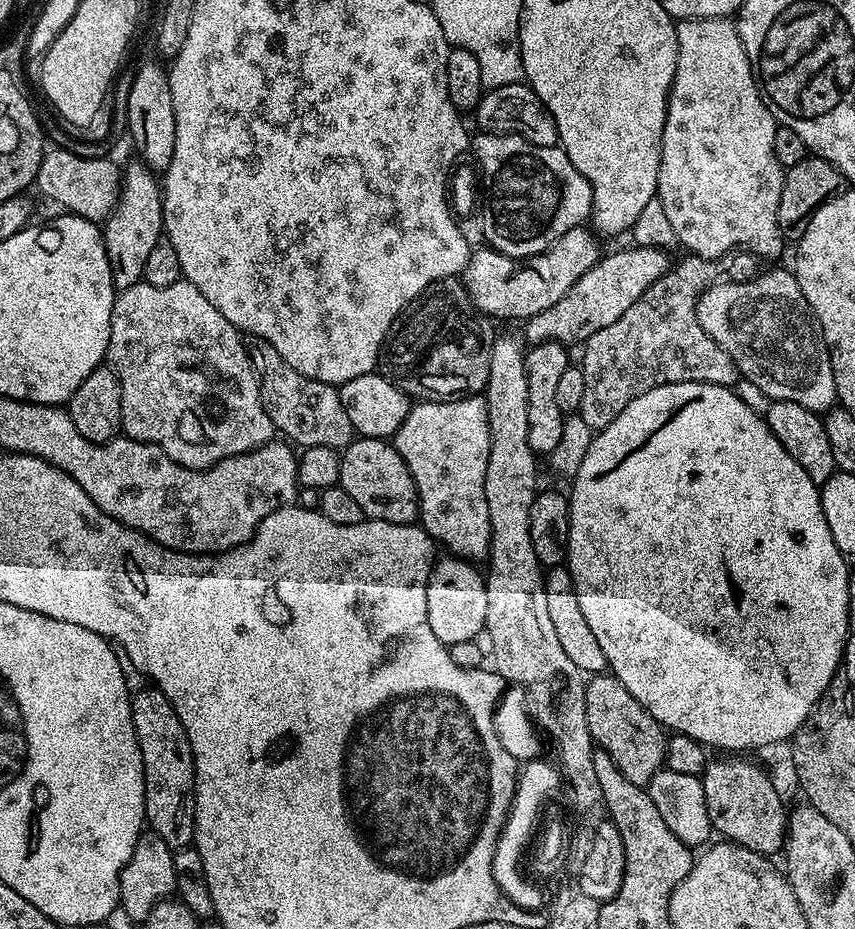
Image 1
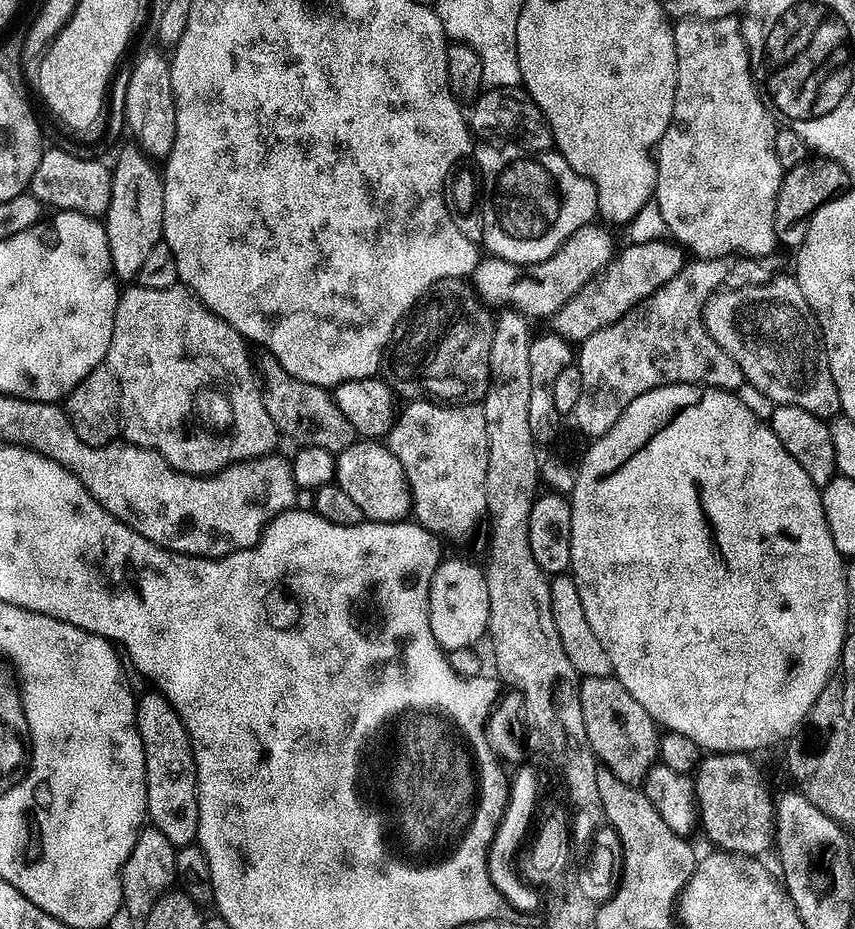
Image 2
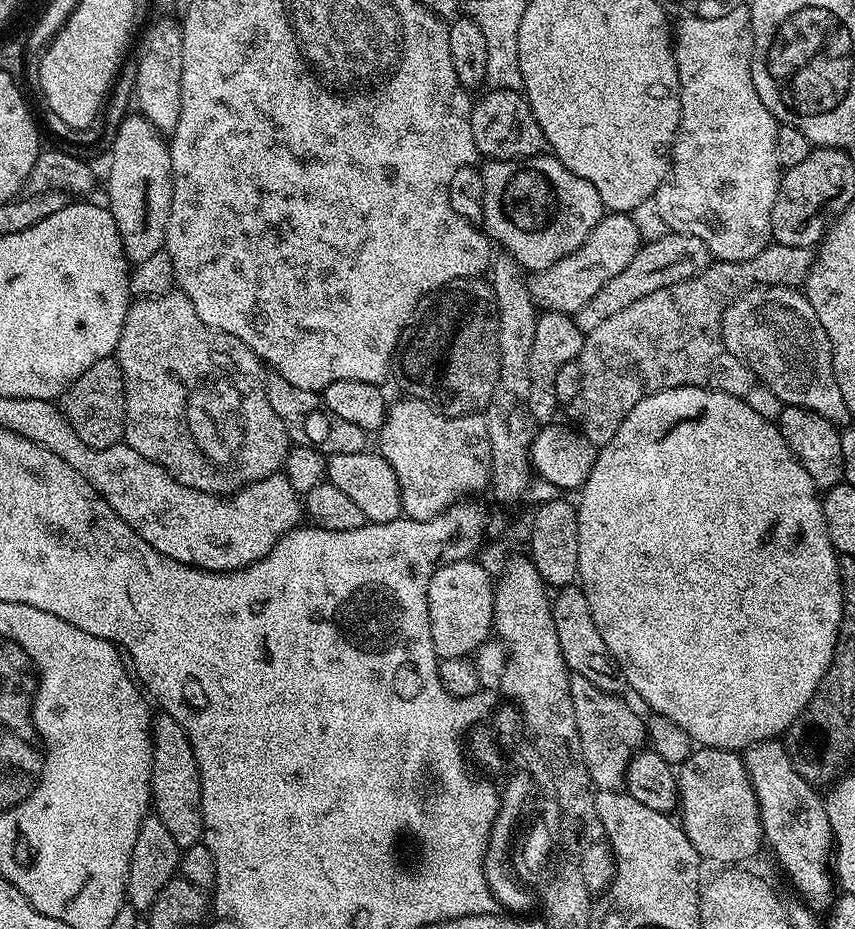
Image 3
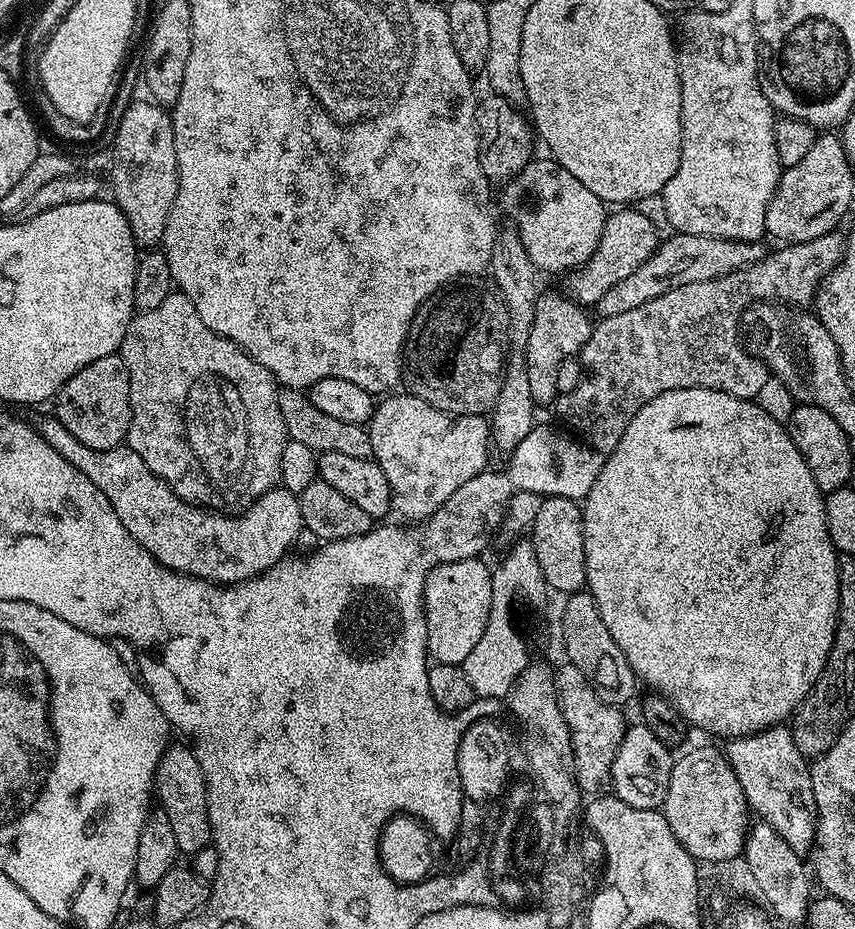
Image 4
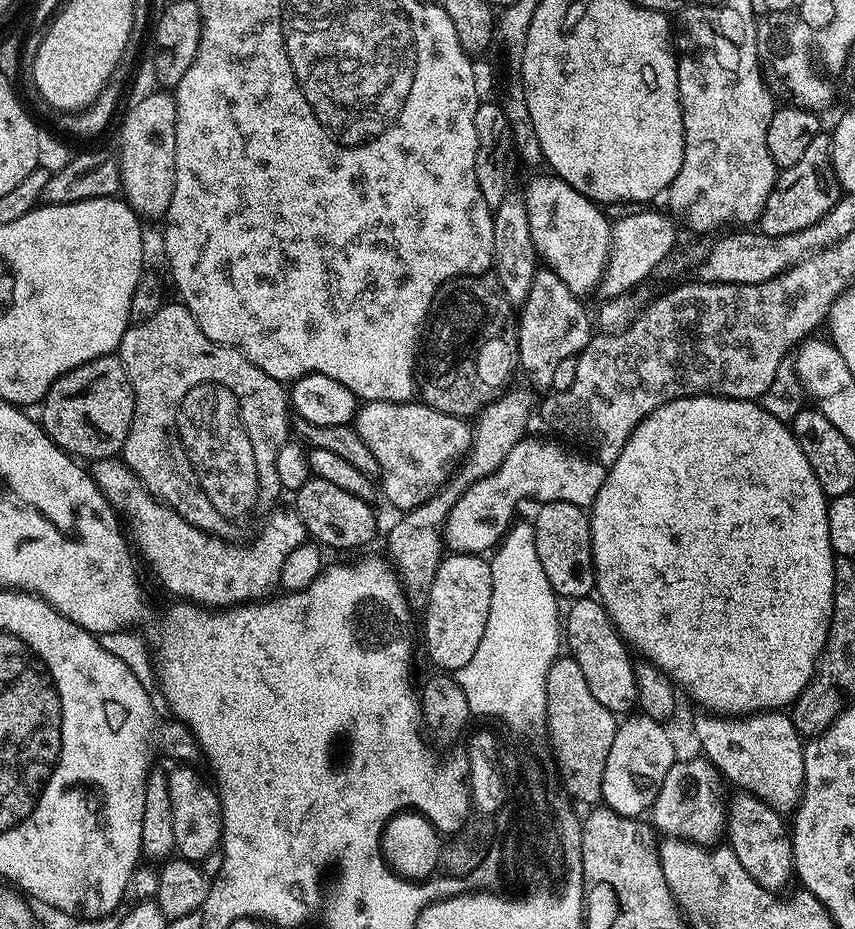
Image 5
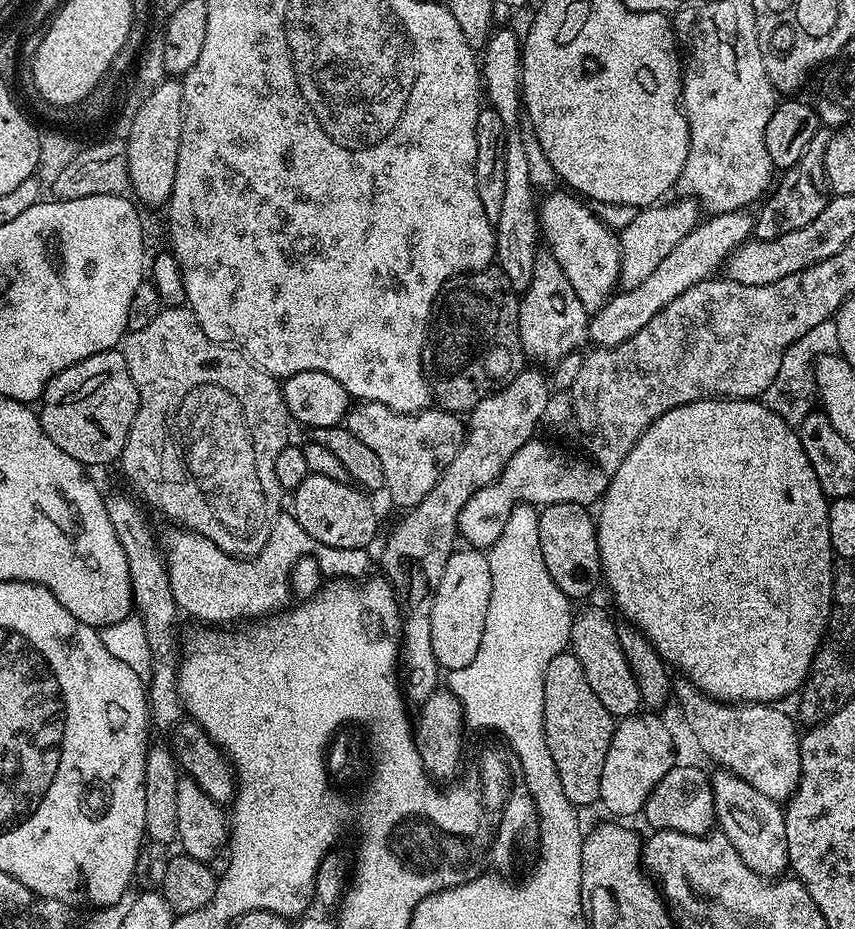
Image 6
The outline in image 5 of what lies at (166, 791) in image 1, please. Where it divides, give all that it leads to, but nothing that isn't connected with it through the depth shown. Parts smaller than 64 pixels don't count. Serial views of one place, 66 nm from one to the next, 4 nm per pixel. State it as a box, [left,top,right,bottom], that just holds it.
[167,766,222,862]

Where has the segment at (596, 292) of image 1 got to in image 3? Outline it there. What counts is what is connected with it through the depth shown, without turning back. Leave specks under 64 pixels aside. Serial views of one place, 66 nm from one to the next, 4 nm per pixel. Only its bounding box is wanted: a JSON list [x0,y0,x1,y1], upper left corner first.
[575,230,710,334]

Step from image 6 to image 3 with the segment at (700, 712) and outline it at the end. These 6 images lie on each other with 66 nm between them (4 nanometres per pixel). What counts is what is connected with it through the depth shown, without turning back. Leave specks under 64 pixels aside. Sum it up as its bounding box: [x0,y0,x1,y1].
[742,739,836,911]

